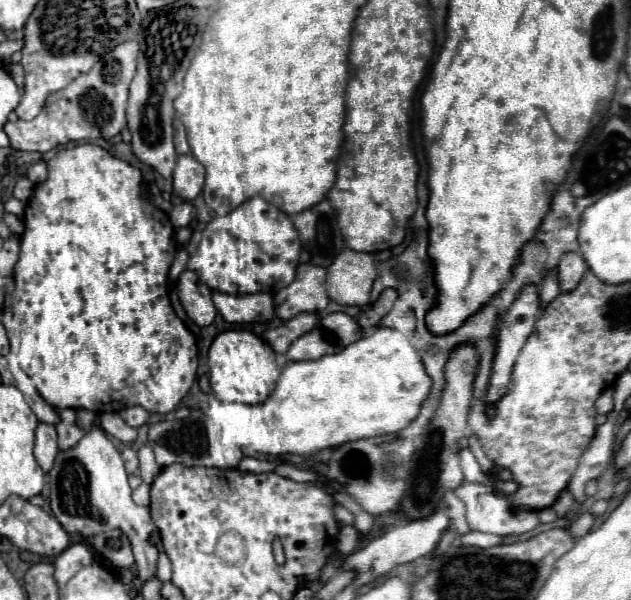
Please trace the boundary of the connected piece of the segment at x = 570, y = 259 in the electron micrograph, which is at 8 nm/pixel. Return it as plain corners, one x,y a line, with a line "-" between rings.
568,251
562,255
560,263
558,263
558,279
560,279
560,291
564,289
574,289
578,285
578,281
582,279
582,275
586,273
588,265
586,261
576,253
576,251

